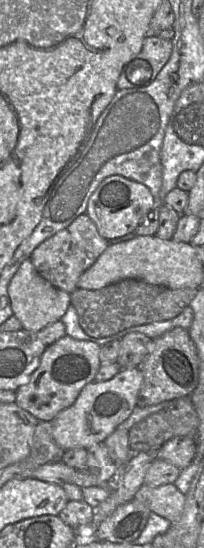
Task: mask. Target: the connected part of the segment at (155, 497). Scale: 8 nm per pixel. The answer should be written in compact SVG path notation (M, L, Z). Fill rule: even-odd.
M143 484L136 492L134 499L146 505L155 513L171 523L180 519L185 505L185 495L174 485L151 487Z

